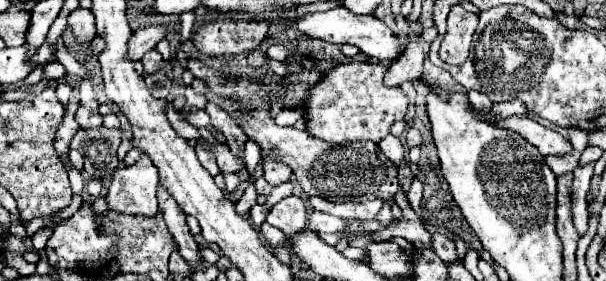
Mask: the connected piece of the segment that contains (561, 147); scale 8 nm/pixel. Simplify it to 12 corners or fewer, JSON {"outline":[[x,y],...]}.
{"outline":[[472,108],[480,120],[512,130],[542,156],[564,156],[572,144],[528,116],[496,120],[490,110]]}

